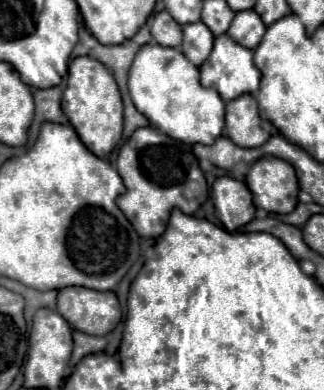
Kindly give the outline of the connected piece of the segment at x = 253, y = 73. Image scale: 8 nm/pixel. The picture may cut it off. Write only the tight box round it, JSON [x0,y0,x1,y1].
[199,35,261,101]

